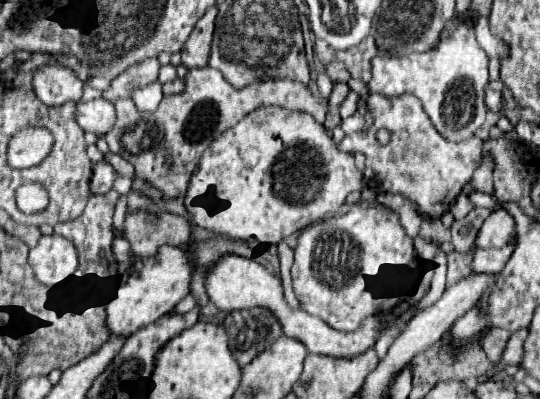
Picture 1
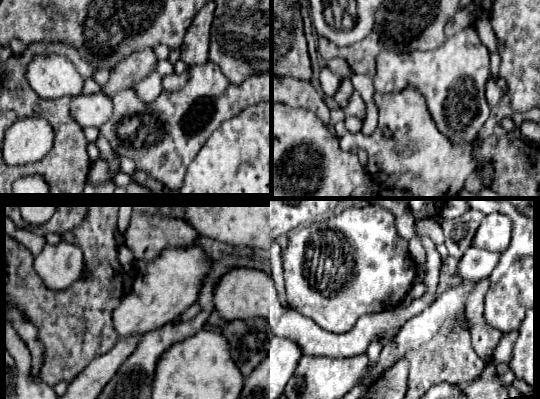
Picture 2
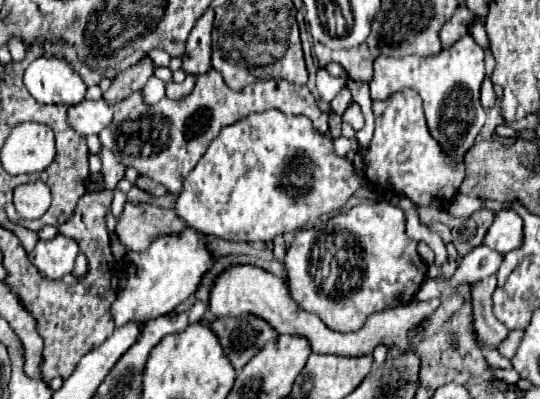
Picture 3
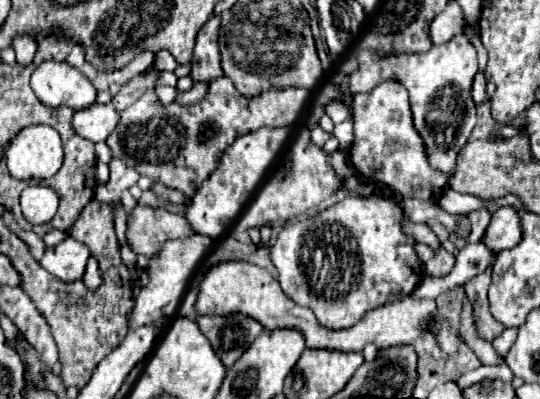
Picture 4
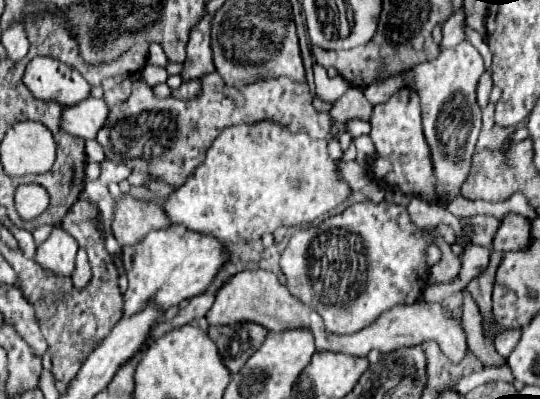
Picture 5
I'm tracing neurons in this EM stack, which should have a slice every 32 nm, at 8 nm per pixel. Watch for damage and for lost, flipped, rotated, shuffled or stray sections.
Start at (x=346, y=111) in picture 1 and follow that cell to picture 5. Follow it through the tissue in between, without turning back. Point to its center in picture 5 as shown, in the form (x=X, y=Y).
(x=358, y=127)

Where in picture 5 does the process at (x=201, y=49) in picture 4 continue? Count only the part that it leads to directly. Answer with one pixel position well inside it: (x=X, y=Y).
(x=199, y=60)

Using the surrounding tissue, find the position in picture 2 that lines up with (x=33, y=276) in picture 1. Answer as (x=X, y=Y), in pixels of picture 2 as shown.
(x=38, y=283)

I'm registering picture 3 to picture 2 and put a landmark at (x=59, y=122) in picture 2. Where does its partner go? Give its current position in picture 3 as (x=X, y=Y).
(x=60, y=129)

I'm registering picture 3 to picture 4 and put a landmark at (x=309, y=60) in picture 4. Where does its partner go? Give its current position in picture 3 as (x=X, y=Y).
(x=292, y=51)

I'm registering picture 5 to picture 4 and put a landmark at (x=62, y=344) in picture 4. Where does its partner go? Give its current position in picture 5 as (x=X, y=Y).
(x=49, y=337)

